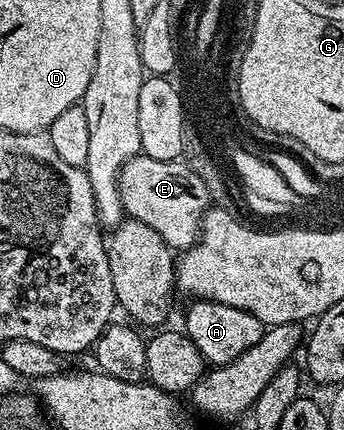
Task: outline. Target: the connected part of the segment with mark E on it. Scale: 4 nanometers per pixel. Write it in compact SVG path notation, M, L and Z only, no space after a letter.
M143 152L137 154L120 169L120 195L125 215L128 218L136 218L142 224L154 228L154 232L158 232L165 244L176 252L183 252L196 243L197 238L200 237L204 215L210 206L206 184L189 168L185 161L154 160L147 158Z

